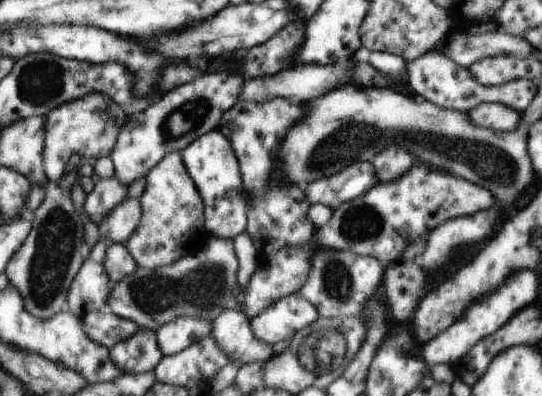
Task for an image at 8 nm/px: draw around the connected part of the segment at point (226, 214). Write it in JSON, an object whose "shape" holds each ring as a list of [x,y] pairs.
{"shape":[[[218,129],[200,135],[181,150],[183,163],[193,178],[205,205],[205,229],[210,236],[235,239],[246,231],[248,199],[242,179],[241,163],[228,136]]]}

